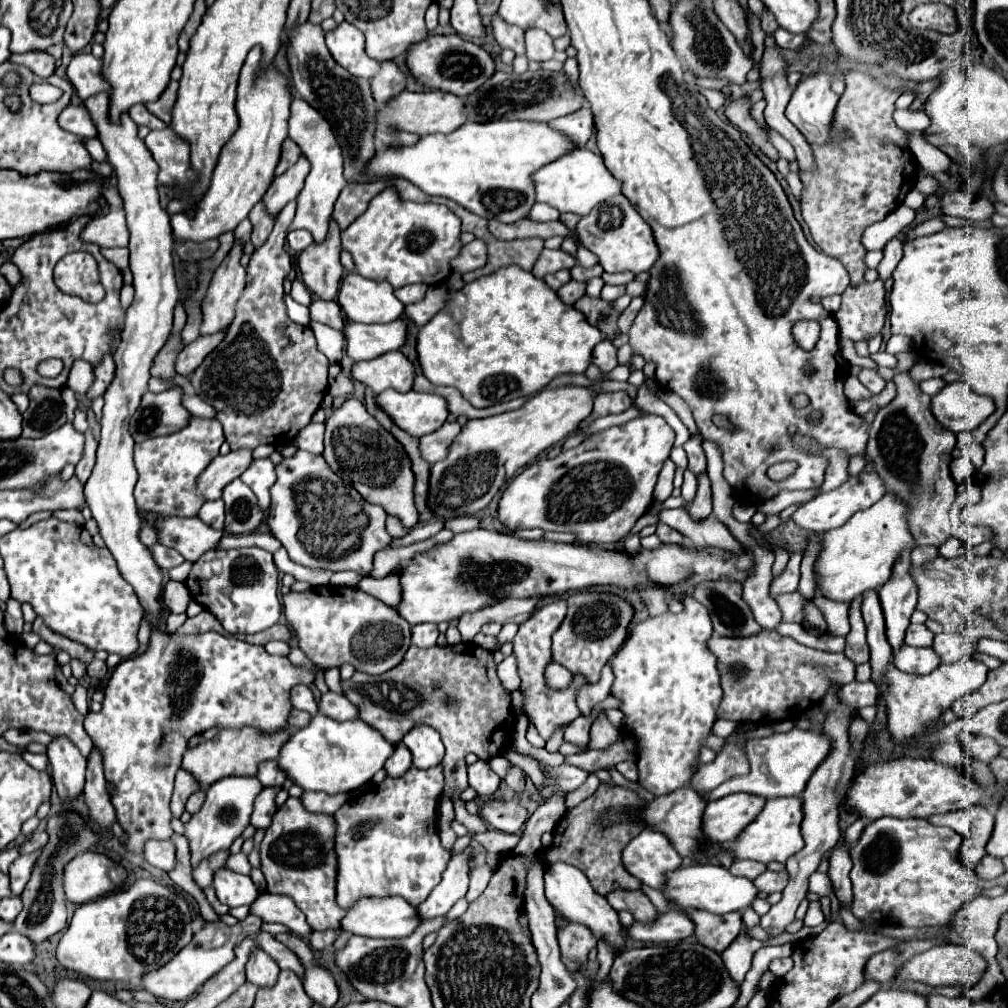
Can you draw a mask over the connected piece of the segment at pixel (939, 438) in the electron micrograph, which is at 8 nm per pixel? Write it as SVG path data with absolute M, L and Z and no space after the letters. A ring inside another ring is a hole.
M897 373L897 397L877 411L869 429L867 455L875 461L875 471L883 477L887 491L897 493L909 503L911 533L917 545L943 545L949 531L947 511L957 495L957 483L949 473L951 451L957 443L955 435L939 425L931 413L931 397L919 391L909 373Z

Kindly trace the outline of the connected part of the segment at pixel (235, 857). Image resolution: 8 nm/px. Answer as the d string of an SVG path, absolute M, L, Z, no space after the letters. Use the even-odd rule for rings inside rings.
M243 852L231 855L231 857L229 857L227 860L226 867L232 871L236 871L237 873L245 875L249 875L252 869L252 866L248 860L248 856Z

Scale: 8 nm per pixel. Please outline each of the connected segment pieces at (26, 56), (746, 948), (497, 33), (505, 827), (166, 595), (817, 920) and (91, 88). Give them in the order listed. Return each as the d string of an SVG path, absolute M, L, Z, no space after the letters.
M35 51L35 53L21 53L21 55L11 55L11 61L29 67L35 75L39 77L49 77L55 71L55 57L47 51Z
M739 935L739 937L721 953L723 965L727 967L731 979L735 981L737 987L741 987L741 983L743 983L743 979L745 979L745 973L751 969L753 953L755 953L757 949L761 949L761 947L763 947L761 941Z
M497 15L493 17L493 37L501 49L511 49L515 55L525 55L525 31L503 23Z
M487 799L479 807L479 817L503 833L519 833L527 821L527 809L517 801Z
M169 581L163 589L163 605L171 611L171 613L185 613L187 605L191 601L191 593L185 587L185 583L177 583L177 581Z
M812 901L809 903L807 914L804 918L804 926L815 927L825 920L825 915L822 912L819 901Z
M77 53L69 67L67 67L67 79L73 83L77 95L85 101L89 95L99 91L111 91L111 85L103 81L101 75L101 59L95 59L91 53Z

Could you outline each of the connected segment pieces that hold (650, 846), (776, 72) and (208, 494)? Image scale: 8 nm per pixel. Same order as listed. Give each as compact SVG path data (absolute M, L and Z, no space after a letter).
M643 829L637 837L633 837L625 845L621 857L623 867L643 885L653 889L661 889L665 883L665 873L675 871L681 865L681 857L669 839L651 829Z
M769 35L765 41L765 53L763 53L763 67L761 67L761 79L763 79L763 97L767 101L765 107L765 123L781 133L795 149L797 161L801 169L813 167L811 149L805 141L805 137L799 133L795 125L785 117L785 107L791 97L791 89L785 79L785 63L779 57L775 49L775 39Z
M237 449L215 457L203 475L199 475L199 493L205 499L219 499L223 487L237 479L251 463L253 455L249 449Z

